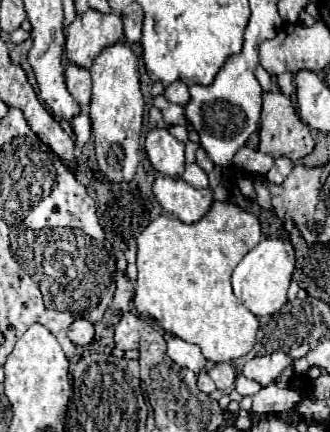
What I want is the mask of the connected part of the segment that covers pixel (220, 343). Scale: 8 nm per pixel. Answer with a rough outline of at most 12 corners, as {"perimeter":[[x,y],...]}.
{"perimeter":[[215,201],[137,235],[135,309],[213,363],[247,355],[259,319],[231,273],[261,241]]}

